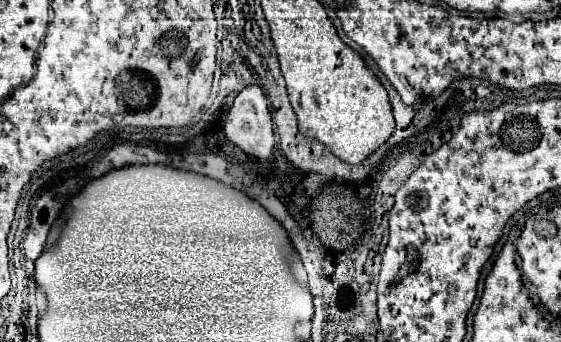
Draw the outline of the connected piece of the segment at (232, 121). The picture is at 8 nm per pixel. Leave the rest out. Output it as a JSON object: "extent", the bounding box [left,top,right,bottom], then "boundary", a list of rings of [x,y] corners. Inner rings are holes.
{"extent":[224,84,276,160],"boundary":[[[250,84],[246,86],[236,98],[234,104],[226,116],[226,124],[224,124],[224,134],[230,142],[234,142],[238,148],[242,148],[248,156],[256,156],[260,160],[270,158],[276,140],[274,140],[274,130],[272,130],[272,116],[268,110],[268,100],[262,92],[262,88],[258,84]],[[242,124],[248,124],[248,130],[242,130]]]}

